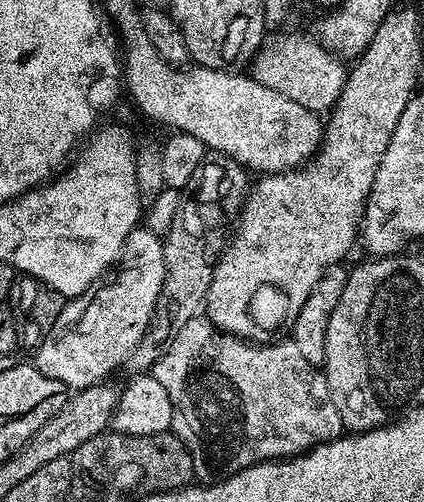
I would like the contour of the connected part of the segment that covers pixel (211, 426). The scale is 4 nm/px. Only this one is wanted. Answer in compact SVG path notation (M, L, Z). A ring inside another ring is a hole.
M199 316L188 320L188 324L184 324L184 328L180 328L180 332L176 332L174 339L169 342L166 346L166 350L162 353L157 360L154 361L152 367L152 373L156 380L160 380L160 385L164 388L164 392L168 392L168 400L172 402L172 432L181 440L184 444L184 448L188 452L188 456L192 456L192 468L194 469L193 481L195 483L201 484L203 486L212 486L215 482L222 482L225 478L230 478L236 472L240 472L244 468L249 466L255 466L261 462L273 462L275 460L281 460L284 458L293 458L299 454L307 453L313 448L313 446L319 446L325 442L331 442L334 438L342 437L344 433L344 427L342 421L340 420L340 412L336 412L336 404L332 404L332 396L330 395L330 389L326 383L325 373L319 367L308 364L308 360L304 360L304 356L296 348L296 344L293 340L286 340L286 342L274 342L278 340L270 340L265 344L259 344L256 342L248 342L245 338L238 338L235 334L226 334L220 328L216 328L213 324L210 323L210 319L205 316Z

